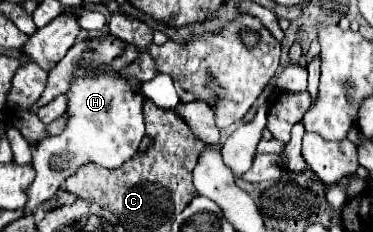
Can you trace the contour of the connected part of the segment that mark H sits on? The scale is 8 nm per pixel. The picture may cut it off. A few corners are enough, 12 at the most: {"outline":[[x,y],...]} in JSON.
{"outline":[[94,38],[66,92],[66,128],[32,154],[28,210],[84,164],[114,170],[146,136],[142,82],[104,70]]}

